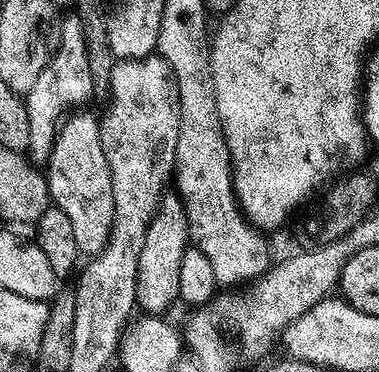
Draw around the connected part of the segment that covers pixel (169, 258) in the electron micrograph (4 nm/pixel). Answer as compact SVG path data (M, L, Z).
M166 192L153 213L147 236L143 240L143 252L139 252L137 269L137 306L146 315L164 315L181 297L179 292L179 260L190 245L189 225L180 198L176 193Z

